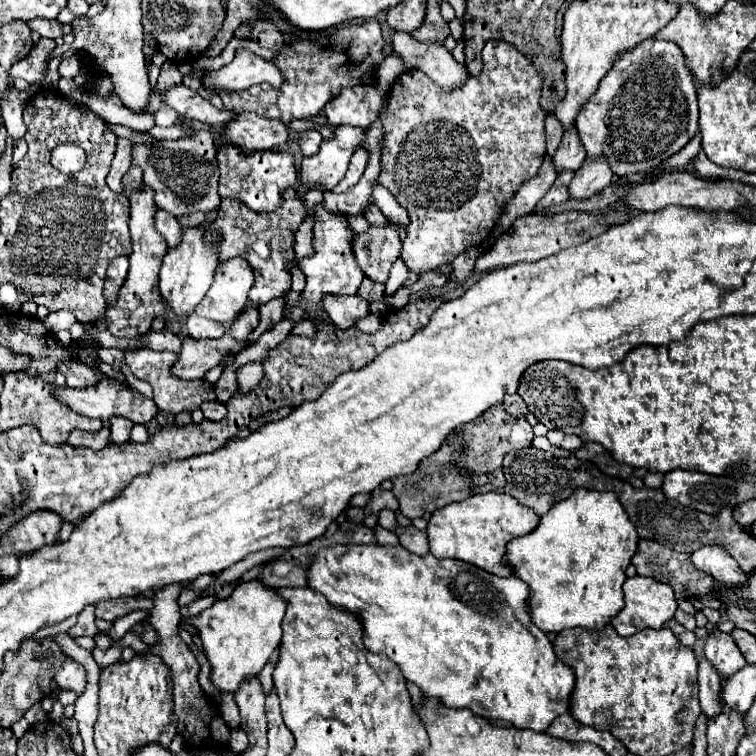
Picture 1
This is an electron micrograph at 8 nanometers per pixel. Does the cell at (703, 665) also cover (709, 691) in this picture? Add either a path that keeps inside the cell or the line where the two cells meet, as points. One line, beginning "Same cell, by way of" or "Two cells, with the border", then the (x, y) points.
Same cell, by way of (706, 690)

